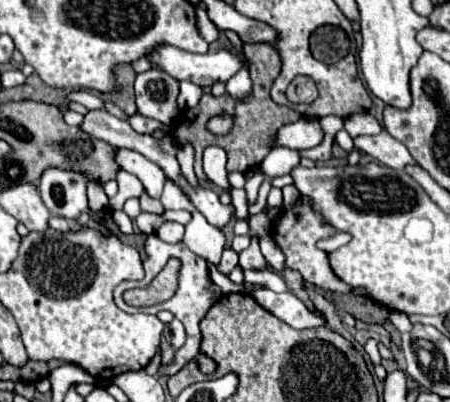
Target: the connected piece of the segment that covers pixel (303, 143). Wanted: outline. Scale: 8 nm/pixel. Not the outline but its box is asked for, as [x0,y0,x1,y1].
[273,118,323,150]

